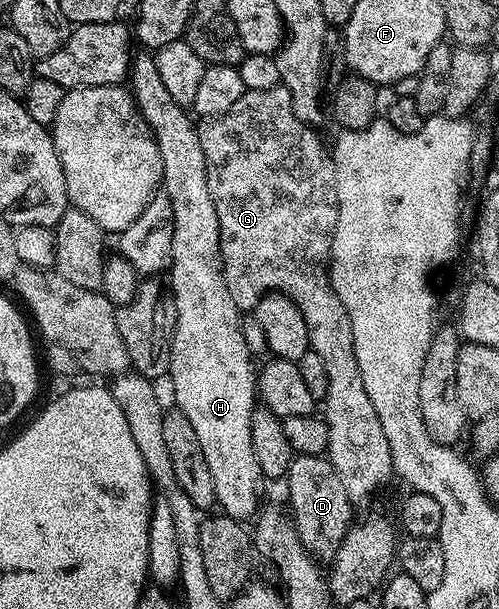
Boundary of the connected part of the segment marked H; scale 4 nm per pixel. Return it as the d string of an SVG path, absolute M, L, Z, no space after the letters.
M146 51L138 52L142 53L135 57L133 54L130 61L128 88L138 105L140 115L154 132L162 164L161 188L168 199L172 199L174 261L168 270L168 284L174 294L176 323L174 341L170 345L168 382L174 388L173 404L184 415L188 415L188 423L192 423L196 439L200 439L200 451L204 451L204 463L212 475L217 508L222 508L219 510L225 516L246 523L259 512L258 488L264 484L260 463L256 463L256 451L252 451L250 422L256 408L256 365L253 365L254 361L244 341L238 305L230 294L231 282L227 281L226 272L222 269L220 219L216 215L216 203L212 203L212 191L208 191L208 167L204 167L204 147L200 147L199 126L194 125L195 118L188 112L187 106L176 103L176 99L172 99L164 87L160 79L160 67L156 67L154 57Z

